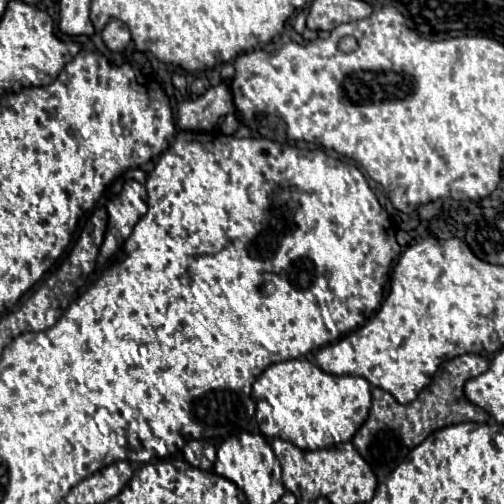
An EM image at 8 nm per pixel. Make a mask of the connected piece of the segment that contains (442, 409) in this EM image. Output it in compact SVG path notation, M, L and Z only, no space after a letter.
M463 354L457 358L445 360L435 374L433 390L429 388L429 394L427 394L427 388L421 390L421 394L405 406L397 404L397 400L381 388L371 390L369 416L363 422L363 426L357 430L351 442L353 446L357 446L357 452L365 458L365 462L369 462L379 482L383 482L407 458L407 454L415 446L419 446L431 432L459 422L489 422L489 414L473 406L463 394L463 384L471 376L483 374L487 368L489 368L489 362L479 354Z

